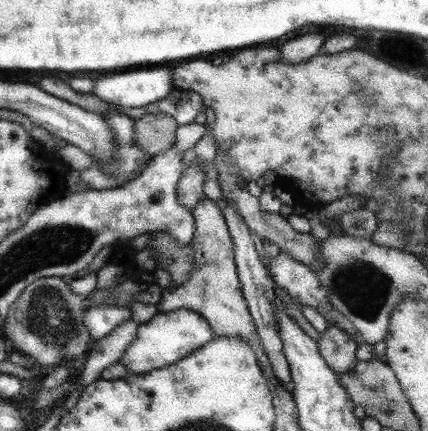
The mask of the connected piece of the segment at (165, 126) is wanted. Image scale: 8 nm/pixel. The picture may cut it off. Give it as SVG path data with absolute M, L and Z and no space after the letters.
M164 112L142 116L135 120L137 146L152 157L161 154L176 143L178 128L176 120Z

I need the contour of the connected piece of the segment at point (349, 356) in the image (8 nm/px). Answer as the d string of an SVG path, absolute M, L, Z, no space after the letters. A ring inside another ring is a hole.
M329 326L318 339L320 354L326 364L336 373L352 370L359 360L356 358L358 343L337 326Z

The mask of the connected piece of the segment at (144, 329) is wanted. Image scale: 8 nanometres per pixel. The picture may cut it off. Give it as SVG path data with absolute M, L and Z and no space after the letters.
M186 308L165 313L158 311L147 323L139 324L136 338L132 340L118 362L128 369L129 374L150 372L152 369L177 363L178 360L208 343L214 336L208 321L200 313Z

